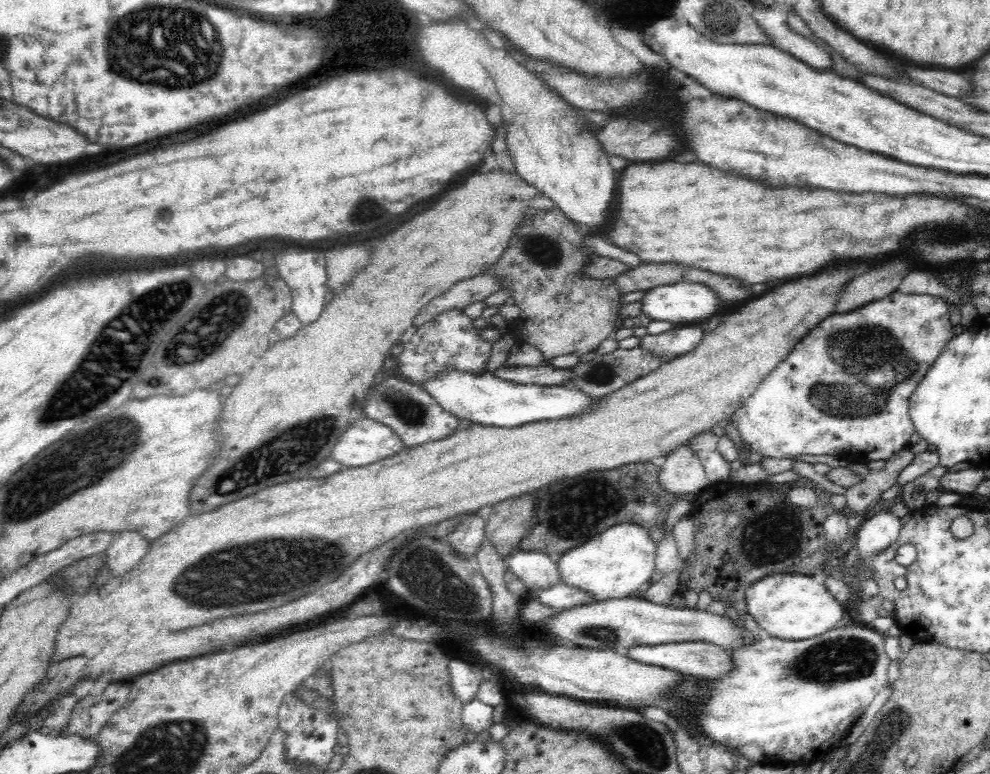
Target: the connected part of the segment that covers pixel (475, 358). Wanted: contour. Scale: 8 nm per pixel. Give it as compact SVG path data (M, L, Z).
M452 308L419 326L412 338L403 344L404 349L397 356L399 376L423 386L430 379L450 371L474 374L486 371L485 364L490 358L493 343L480 336L480 329L472 321L462 308Z

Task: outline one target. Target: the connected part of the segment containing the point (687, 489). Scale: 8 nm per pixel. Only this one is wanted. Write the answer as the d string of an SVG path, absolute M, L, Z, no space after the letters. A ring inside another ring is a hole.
M686 445L676 447L659 469L658 484L670 495L698 496L711 487L698 457Z

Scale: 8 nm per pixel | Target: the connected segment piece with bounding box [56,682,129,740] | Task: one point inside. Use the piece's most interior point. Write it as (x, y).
(89, 713)

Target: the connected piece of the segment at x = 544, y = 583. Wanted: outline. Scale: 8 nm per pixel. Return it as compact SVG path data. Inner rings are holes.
M525 552L504 557L506 571L512 572L528 588L530 595L540 590L546 590L552 584L560 583L557 563L542 552Z

